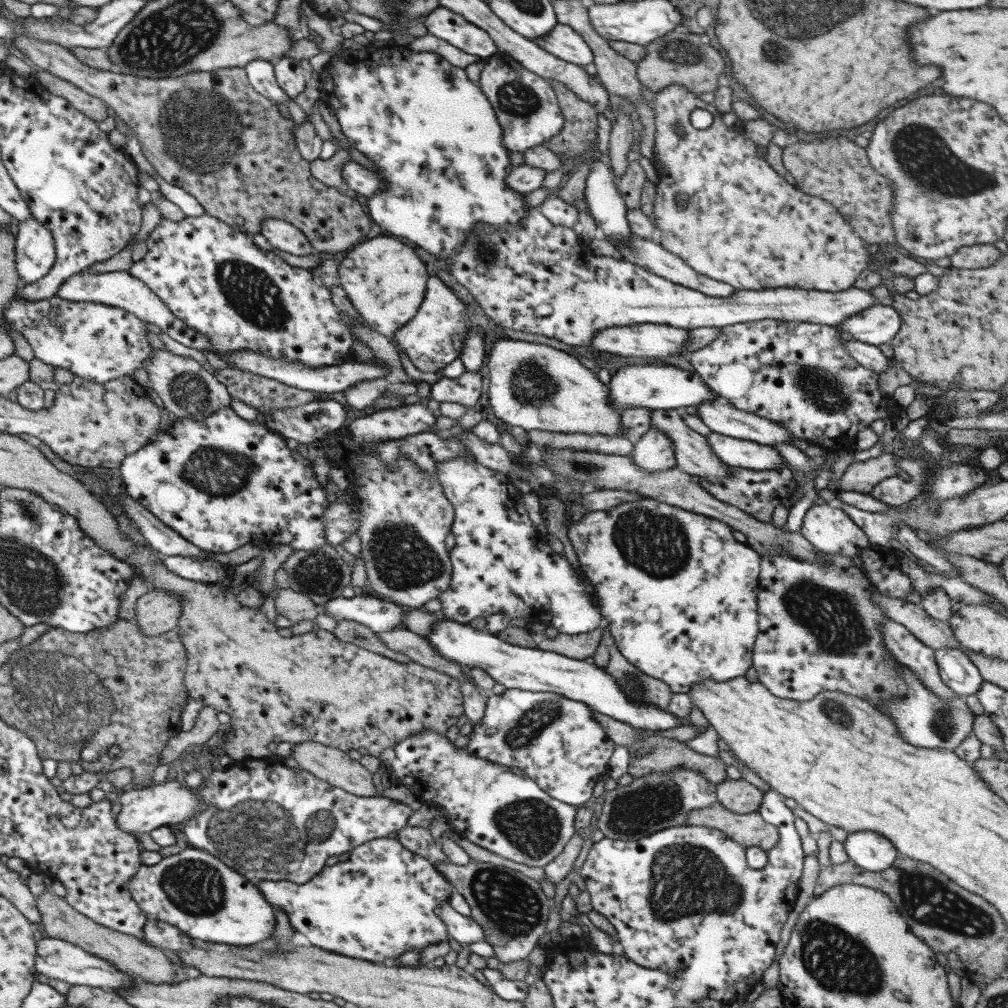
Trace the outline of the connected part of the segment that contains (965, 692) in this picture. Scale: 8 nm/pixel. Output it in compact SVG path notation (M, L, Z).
M939 649L934 656L941 679L958 696L972 696L981 689L982 675L962 650Z

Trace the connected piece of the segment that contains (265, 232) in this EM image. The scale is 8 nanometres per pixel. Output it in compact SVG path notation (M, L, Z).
M269 218L262 221L259 232L274 247L296 256L314 255L313 244L293 224L282 219Z

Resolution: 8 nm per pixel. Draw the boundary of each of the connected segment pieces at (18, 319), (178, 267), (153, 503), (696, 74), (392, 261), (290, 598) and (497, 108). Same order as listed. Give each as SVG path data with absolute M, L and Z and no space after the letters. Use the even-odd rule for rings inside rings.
M58 295L44 300L28 302L21 298L13 298L4 309L4 318L13 329L23 334L32 346L35 357L51 364L53 367L66 368L75 376L85 378L93 383L102 384L124 375L132 375L139 368L145 369L153 348L149 345L146 324L138 317L118 307L108 304L96 304L95 302L72 302L64 300Z
M204 213L202 216L185 216L182 220L170 220L163 218L147 236L145 240L148 248L146 255L139 261L132 264L129 273L140 279L150 290L154 291L165 303L172 316L181 318L191 329L197 330L200 334L206 335L209 341L215 346L213 348L218 356L227 357L239 350L250 349L270 358L281 358L285 361L299 362L310 368L320 368L340 364L353 360L352 342L354 341L350 329L341 321L339 309L333 304L331 292L322 283L318 271L295 267L282 260L273 251L267 251L258 247L253 237L238 232L232 225Z
M231 406L217 408L201 420L177 416L167 432L159 429L144 448L124 458L117 472L133 499L200 551L229 553L256 538L292 546L294 551L327 544L324 510L330 502L316 480L312 463L298 451L290 451L280 433L242 419Z
M676 28L646 45L646 56L636 63L636 67L638 80L655 94L671 84L677 84L699 96L717 90L718 78L724 74L726 62L718 50L710 46L705 36Z
M385 233L363 240L345 255L338 267L340 285L360 318L395 344L395 332L410 322L422 305L427 287L426 265L410 246Z
M290 588L278 592L274 598L274 608L277 614L288 618L293 624L302 622L302 620L315 622L315 618L321 613L319 605L314 604L304 594Z
M496 50L483 61L479 87L490 101L503 132L503 145L510 152L527 151L542 145L560 132L564 126L563 115L556 93L547 79L524 69L510 55Z

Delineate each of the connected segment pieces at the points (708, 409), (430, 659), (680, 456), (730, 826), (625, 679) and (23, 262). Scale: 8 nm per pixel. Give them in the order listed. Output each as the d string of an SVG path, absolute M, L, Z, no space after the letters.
M704 401L696 405L696 410L702 422L715 433L770 446L790 443L790 438L795 438L766 417L734 408L725 401Z
M396 627L391 631L376 634L388 649L408 656L410 661L424 665L426 668L436 669L461 682L474 683L471 678L464 676L460 664L440 657L440 653L430 645L430 641L425 636L410 632L406 627Z
M651 409L650 418L651 428L657 428L666 436L669 436L672 441L677 462L676 466L680 470L713 483L725 483L729 479L727 465L713 453L712 447L708 444L705 436L686 426L679 409Z
M722 803L688 813L688 826L704 826L725 832L725 835L740 844L741 848L760 847L768 852L779 839L776 825L770 824L760 812L740 814L724 808Z
M615 644L610 647L610 660L605 669L632 702L644 702L660 710L667 710L673 695L671 688L628 662Z
M36 217L18 225L15 236L15 267L27 284L32 285L47 276L56 260L52 233Z

